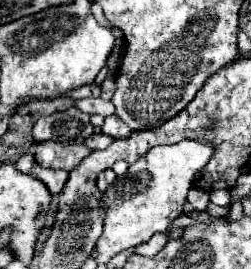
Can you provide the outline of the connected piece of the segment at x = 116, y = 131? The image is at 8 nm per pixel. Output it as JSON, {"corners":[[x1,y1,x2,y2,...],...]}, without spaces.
{"corners":[[110,115,110,117,106,117,106,121,104,121,104,125,102,125,102,131,106,133,106,135,110,135,110,137,114,137,114,139,124,139,124,137,130,137,130,129,128,129,128,125,122,121,122,119,118,119,116,115]]}

